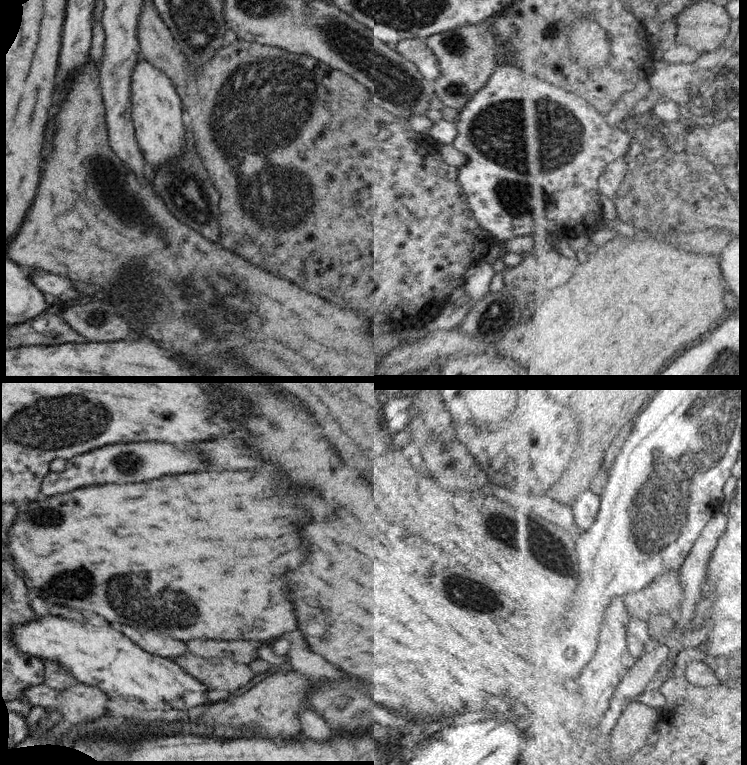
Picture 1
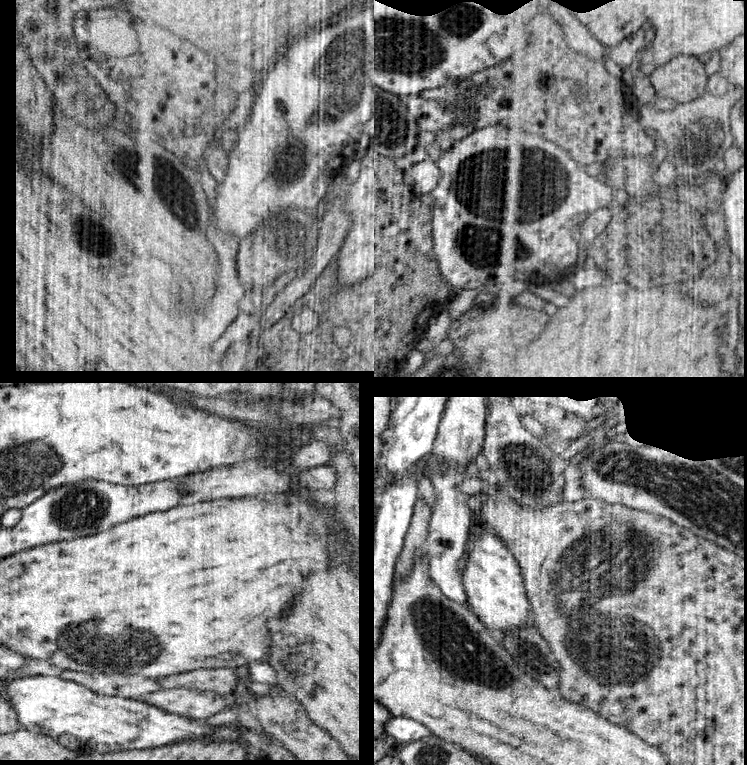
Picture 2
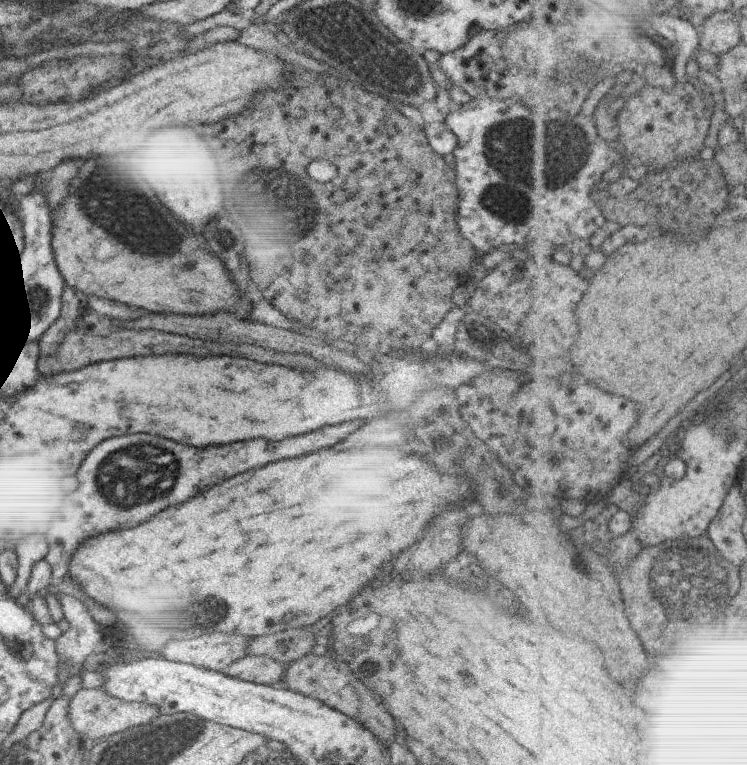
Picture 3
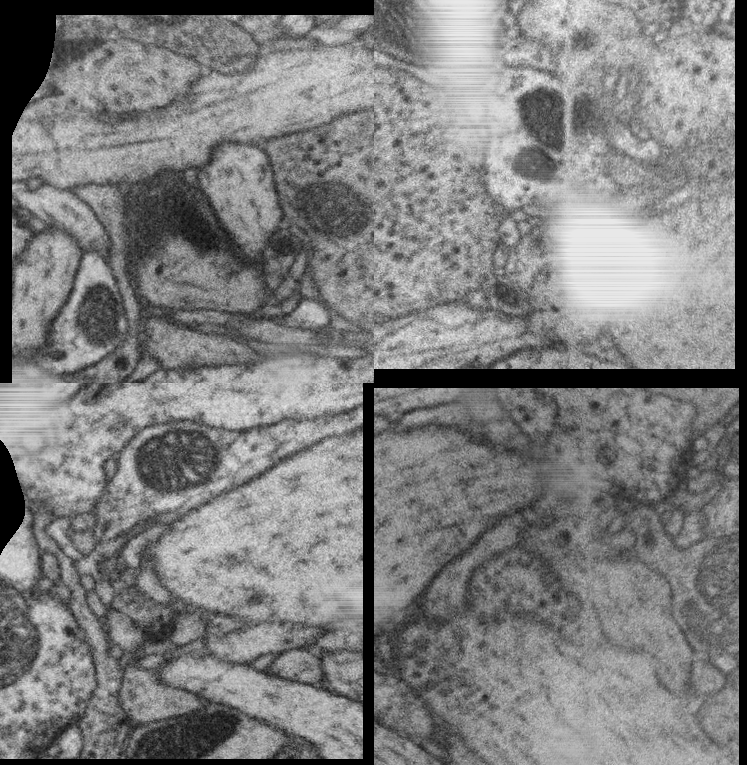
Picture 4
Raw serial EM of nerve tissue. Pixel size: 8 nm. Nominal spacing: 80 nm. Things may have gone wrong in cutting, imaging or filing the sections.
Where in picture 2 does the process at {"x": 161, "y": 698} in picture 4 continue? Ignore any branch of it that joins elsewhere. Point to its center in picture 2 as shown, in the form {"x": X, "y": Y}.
{"x": 23, "y": 754}

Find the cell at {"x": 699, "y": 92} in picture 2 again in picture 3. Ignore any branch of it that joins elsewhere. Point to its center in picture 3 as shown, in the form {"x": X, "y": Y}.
{"x": 723, "y": 32}

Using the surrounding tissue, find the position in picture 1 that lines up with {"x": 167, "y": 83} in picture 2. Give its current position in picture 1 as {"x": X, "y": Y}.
{"x": 540, "y": 445}

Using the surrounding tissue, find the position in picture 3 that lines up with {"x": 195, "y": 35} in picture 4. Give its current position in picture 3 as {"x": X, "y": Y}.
{"x": 137, "y": 32}

